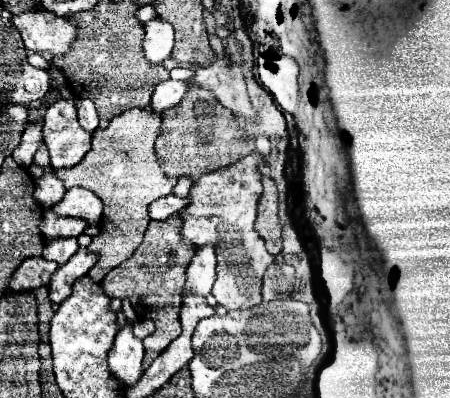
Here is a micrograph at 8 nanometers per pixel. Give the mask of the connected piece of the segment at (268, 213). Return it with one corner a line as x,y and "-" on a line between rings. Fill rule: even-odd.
262,176
264,192
258,198
258,218
256,232
266,240
266,248
270,254
280,254
280,220
278,220
278,190
270,176

